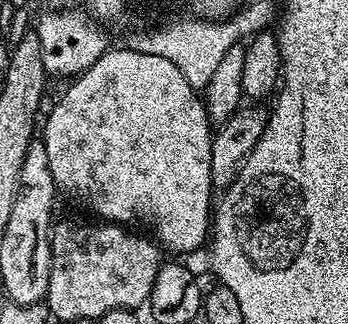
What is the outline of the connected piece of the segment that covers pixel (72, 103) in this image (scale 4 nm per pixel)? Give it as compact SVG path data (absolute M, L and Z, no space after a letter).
M120 46L120 48L115 50L113 48L112 50L106 51L102 57L99 58L97 62L95 62L94 65L91 65L89 69L77 76L76 79L74 79L70 84L73 85L71 85L70 88L62 94L61 101L59 101L58 104L50 110L49 117L47 117L46 120L44 117L43 120L43 128L45 124L45 133L43 133L43 139L45 141L45 145L47 146L47 162L51 166L51 174L55 178L58 189L60 189L64 195L66 192L67 195L74 196L74 198L77 199L79 203L86 204L86 206L89 207L95 215L97 215L94 217L100 218L102 221L112 222L122 226L132 225L132 220L142 220L143 223L150 224L150 226L153 227L153 232L151 231L152 239L156 240L158 245L160 245L160 247L164 249L166 253L195 251L196 248L204 242L205 235L207 235L208 232L210 235L211 214L209 218L209 203L212 202L213 195L215 195L215 189L213 183L211 182L211 142L213 141L213 132L211 131L211 127L209 128L209 126L211 126L211 119L208 112L206 111L206 101L202 99L202 97L198 95L196 91L194 91L194 88L188 84L187 78L185 78L183 74L179 72L179 66L175 66L174 63L169 62L165 58L156 57L154 54L137 53L135 50L131 50L126 46Z

